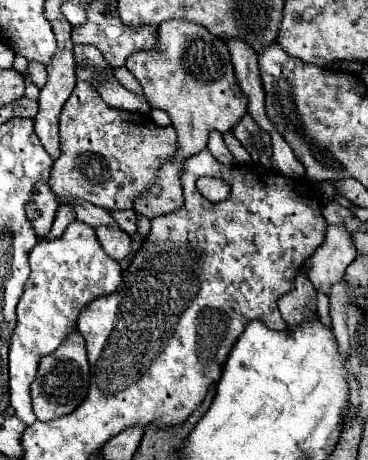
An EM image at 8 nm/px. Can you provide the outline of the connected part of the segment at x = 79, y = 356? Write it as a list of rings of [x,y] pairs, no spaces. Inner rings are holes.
[[[73,331],[73,335],[69,335],[69,339],[65,339],[65,343],[61,343],[57,351],[53,351],[53,355],[45,355],[39,363],[37,377],[31,383],[31,401],[37,419],[47,423],[51,419],[69,415],[85,399],[87,387],[89,387],[89,363],[87,363],[85,339],[81,337],[81,333]]]

